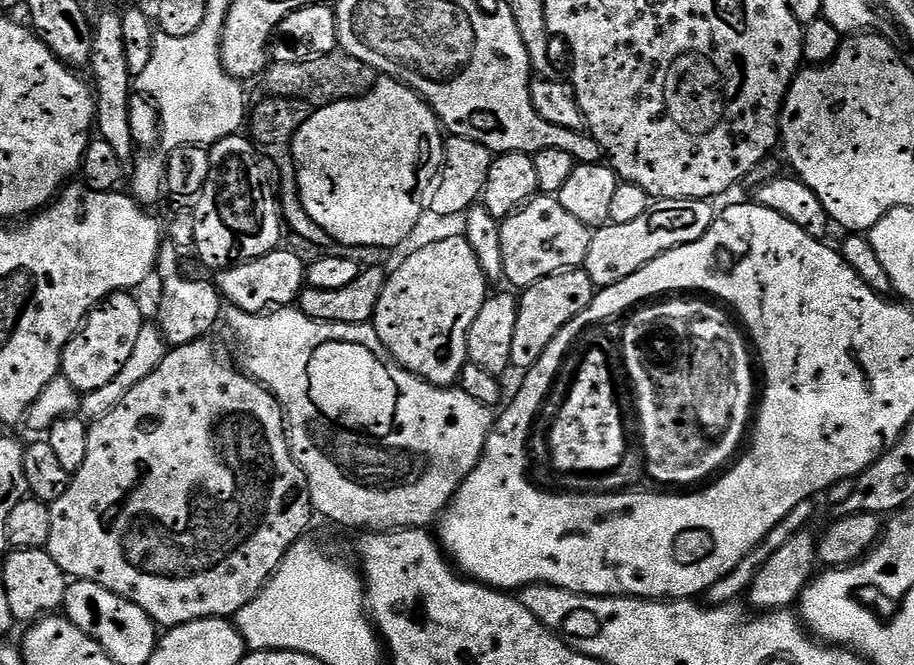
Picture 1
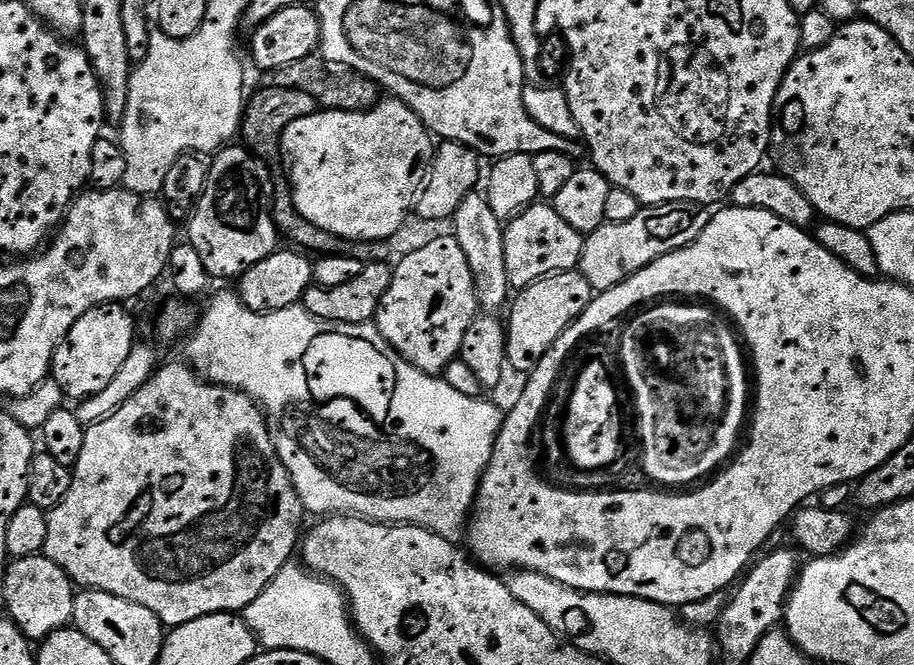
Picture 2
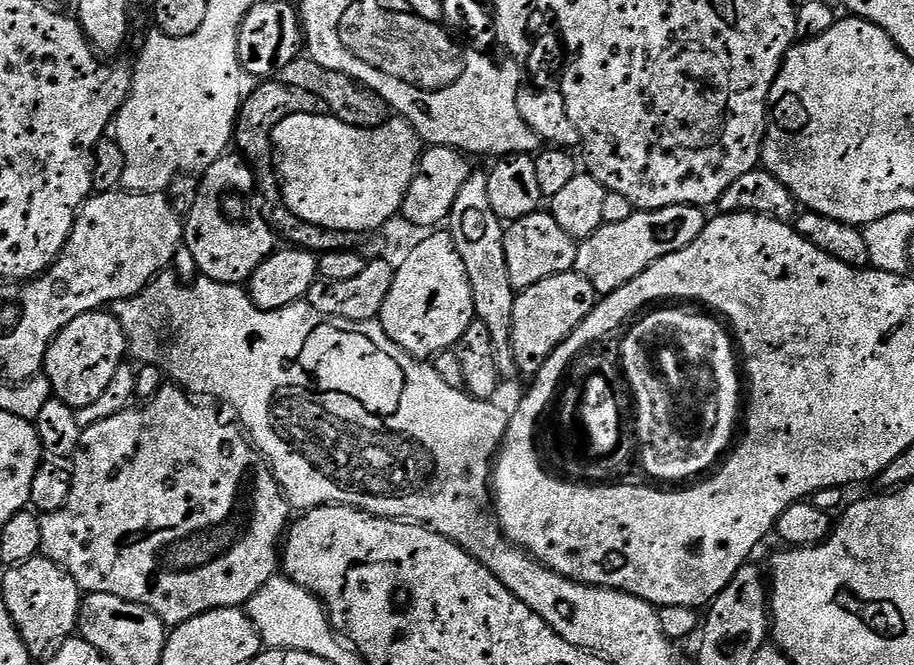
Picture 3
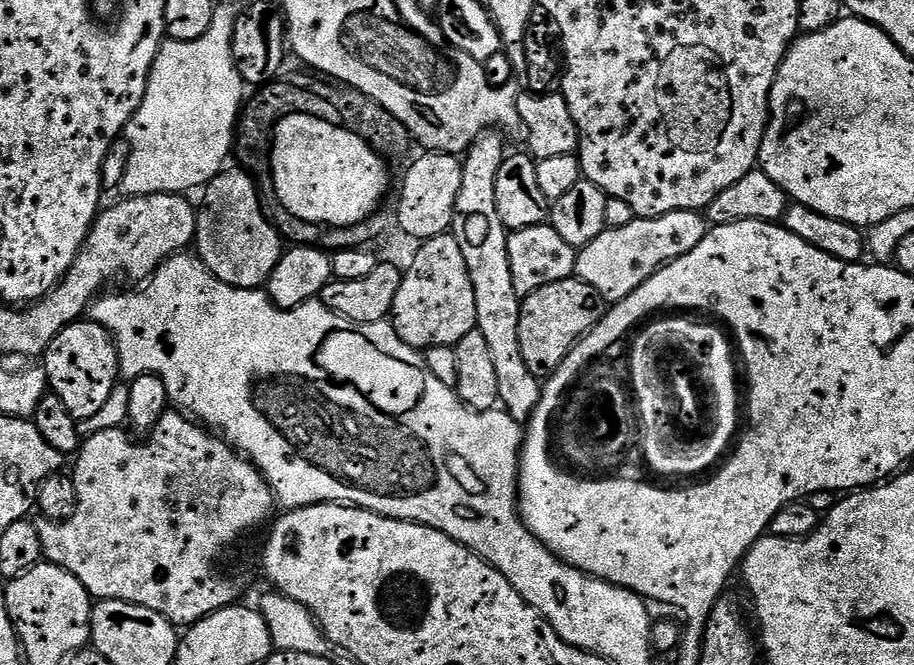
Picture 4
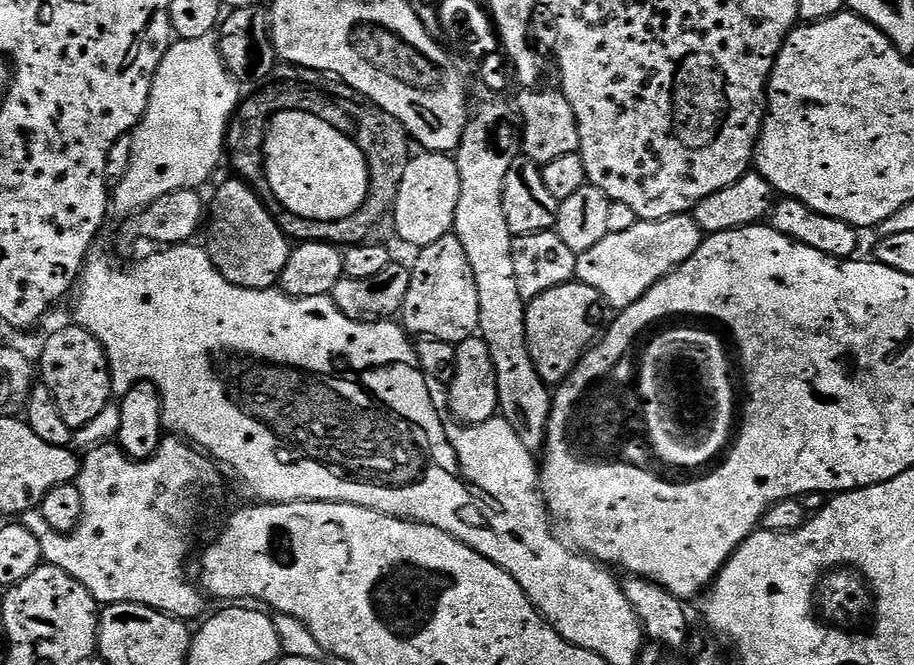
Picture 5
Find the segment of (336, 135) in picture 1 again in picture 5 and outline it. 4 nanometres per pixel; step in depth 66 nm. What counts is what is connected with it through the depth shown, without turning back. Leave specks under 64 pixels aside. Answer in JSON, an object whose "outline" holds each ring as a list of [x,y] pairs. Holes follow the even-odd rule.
{"outline":[[[283,112],[268,123],[264,133],[264,179],[270,182],[270,190],[275,200],[288,212],[293,212],[302,218],[310,218],[311,220],[344,220],[350,214],[358,211],[362,206],[362,202],[366,202],[370,177],[368,174],[368,160],[364,157],[363,150],[357,146],[352,136],[343,136],[338,130],[334,130],[334,126],[330,126],[330,122],[322,122],[322,118],[314,118],[314,114]]]}

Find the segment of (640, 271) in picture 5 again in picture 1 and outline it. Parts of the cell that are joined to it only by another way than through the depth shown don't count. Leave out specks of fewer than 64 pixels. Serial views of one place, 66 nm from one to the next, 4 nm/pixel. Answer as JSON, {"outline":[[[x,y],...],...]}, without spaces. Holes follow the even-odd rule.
{"outline":[[[665,200],[657,203],[642,218],[634,218],[634,222],[629,224],[609,222],[595,229],[590,242],[590,254],[586,254],[583,271],[588,273],[597,289],[614,286],[618,282],[622,282],[622,278],[634,274],[634,270],[646,266],[646,262],[658,258],[663,252],[668,252],[670,249],[683,244],[698,242],[698,238],[702,238],[706,234],[706,230],[710,230],[712,221],[718,215],[717,209],[712,209],[712,206],[707,200]]]}

